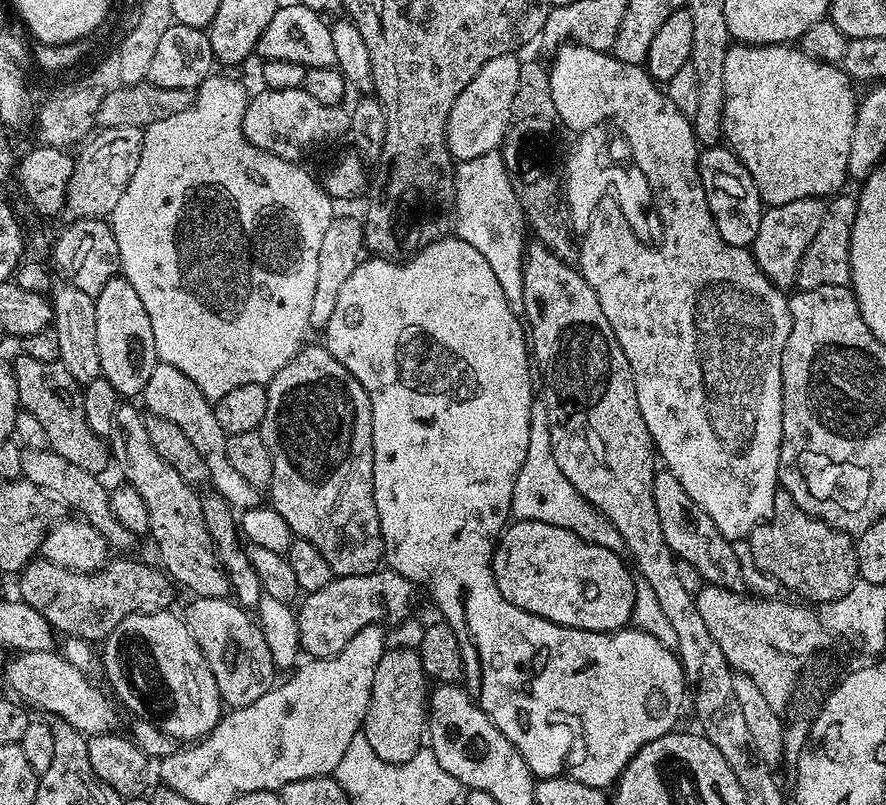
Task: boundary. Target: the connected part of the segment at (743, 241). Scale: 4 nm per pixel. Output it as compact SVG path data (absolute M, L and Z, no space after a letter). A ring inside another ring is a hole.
M708 146L700 152L698 162L702 190L706 190L706 206L714 218L714 226L718 226L718 234L722 242L730 246L748 248L758 234L758 226L762 222L762 214L766 207L758 194L758 186L754 186L754 178L742 166L740 159L727 146Z

